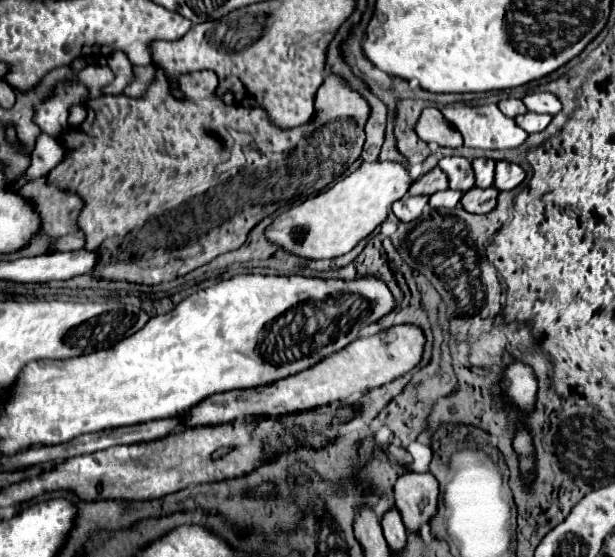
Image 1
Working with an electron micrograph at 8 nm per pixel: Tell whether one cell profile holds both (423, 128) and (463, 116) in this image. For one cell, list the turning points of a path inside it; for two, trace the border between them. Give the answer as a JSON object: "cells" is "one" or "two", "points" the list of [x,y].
{"cells":"two","points":[[440,106],[444,118],[463,136],[463,147]]}

